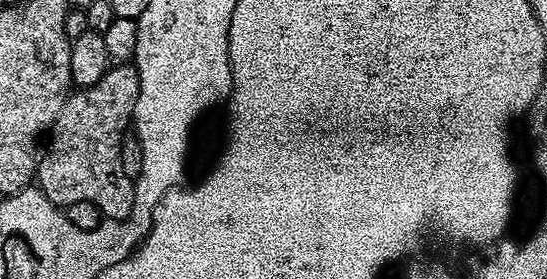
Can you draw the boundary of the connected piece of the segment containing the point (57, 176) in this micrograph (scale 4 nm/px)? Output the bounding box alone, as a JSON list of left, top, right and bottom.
[37,63,139,221]

